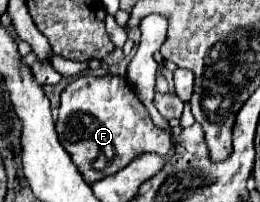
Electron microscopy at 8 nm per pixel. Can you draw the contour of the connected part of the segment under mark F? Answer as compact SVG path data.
M83 75L69 83L61 93L57 133L87 183L117 173L139 153L155 151L167 155L171 151L171 137L153 125L145 105L121 75Z

